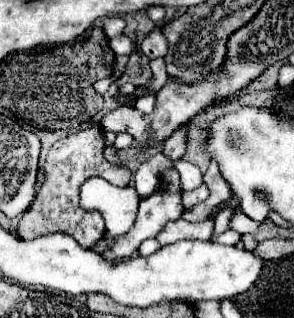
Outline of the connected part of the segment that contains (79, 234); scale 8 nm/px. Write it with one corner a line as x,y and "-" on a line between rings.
91,125
79,133
59,139
47,155
45,183
37,191
37,199
27,213
19,219
17,233
21,237
41,237
47,233
67,233
81,247
93,247
105,233
105,223
99,213
85,211
79,203
79,189
89,177
103,177
115,187
127,187
131,183
131,171
125,165
113,165
103,157
105,139
99,125

